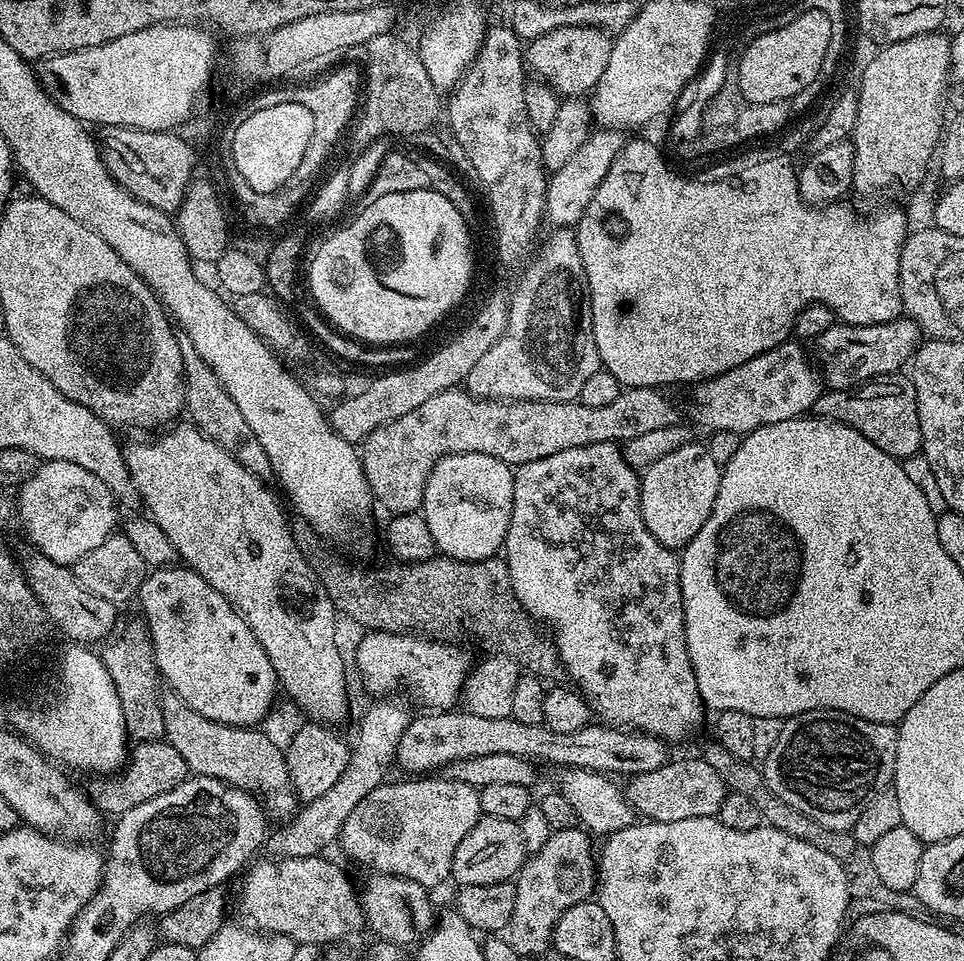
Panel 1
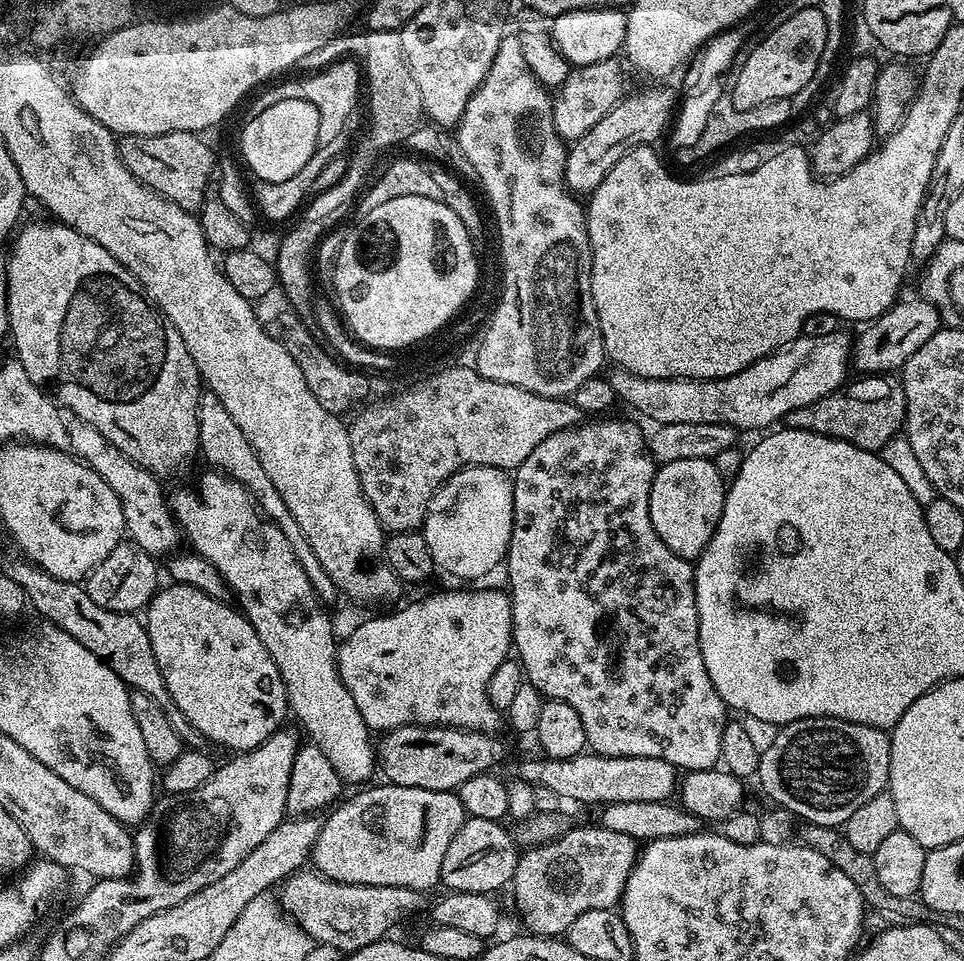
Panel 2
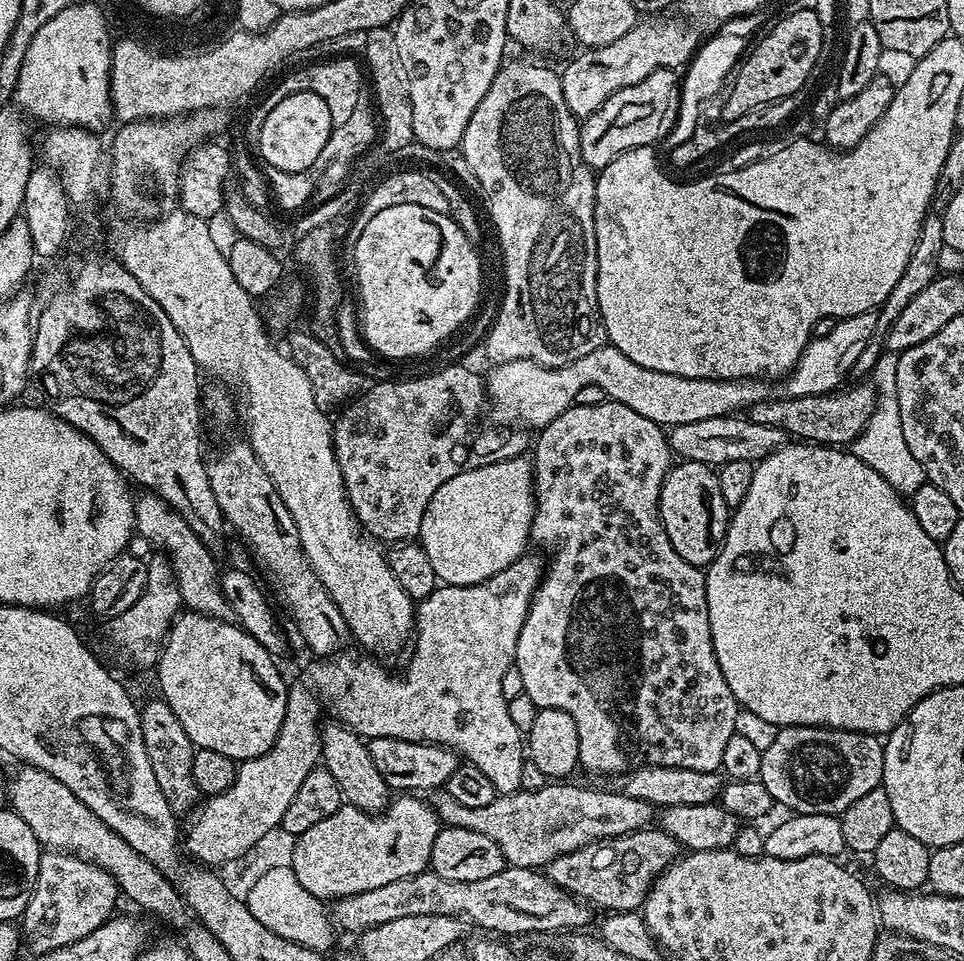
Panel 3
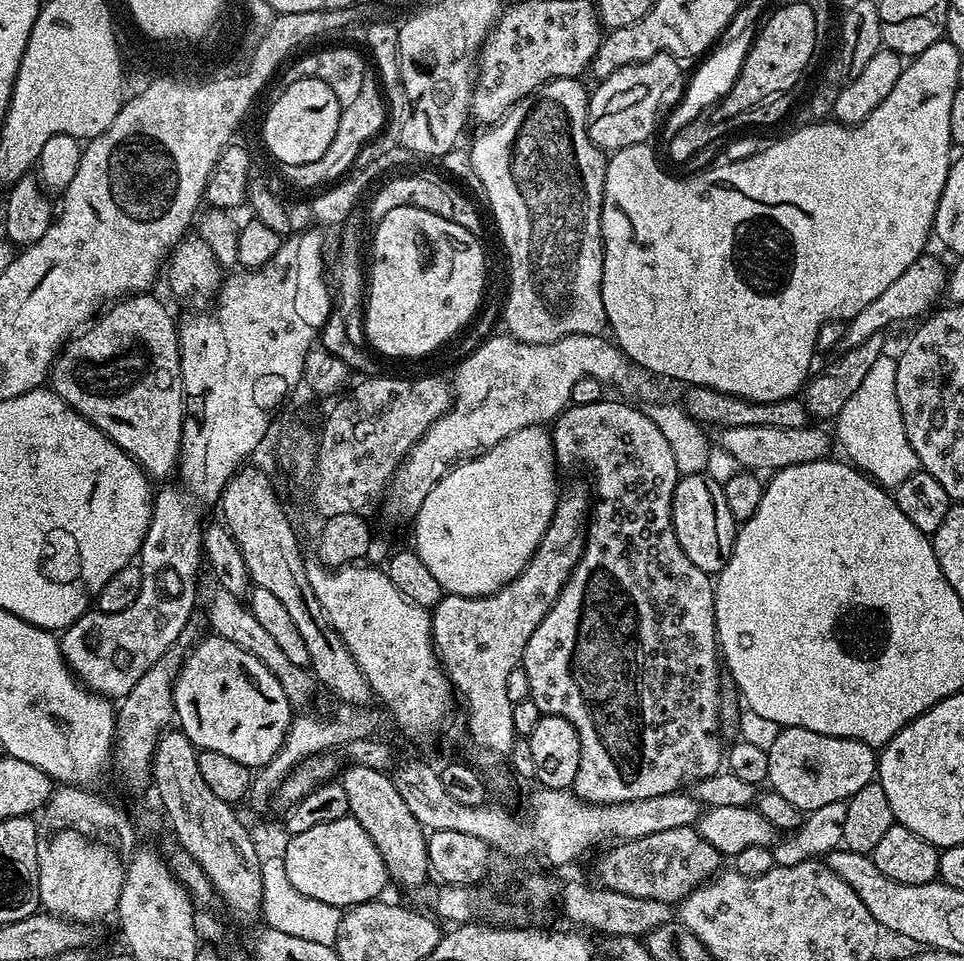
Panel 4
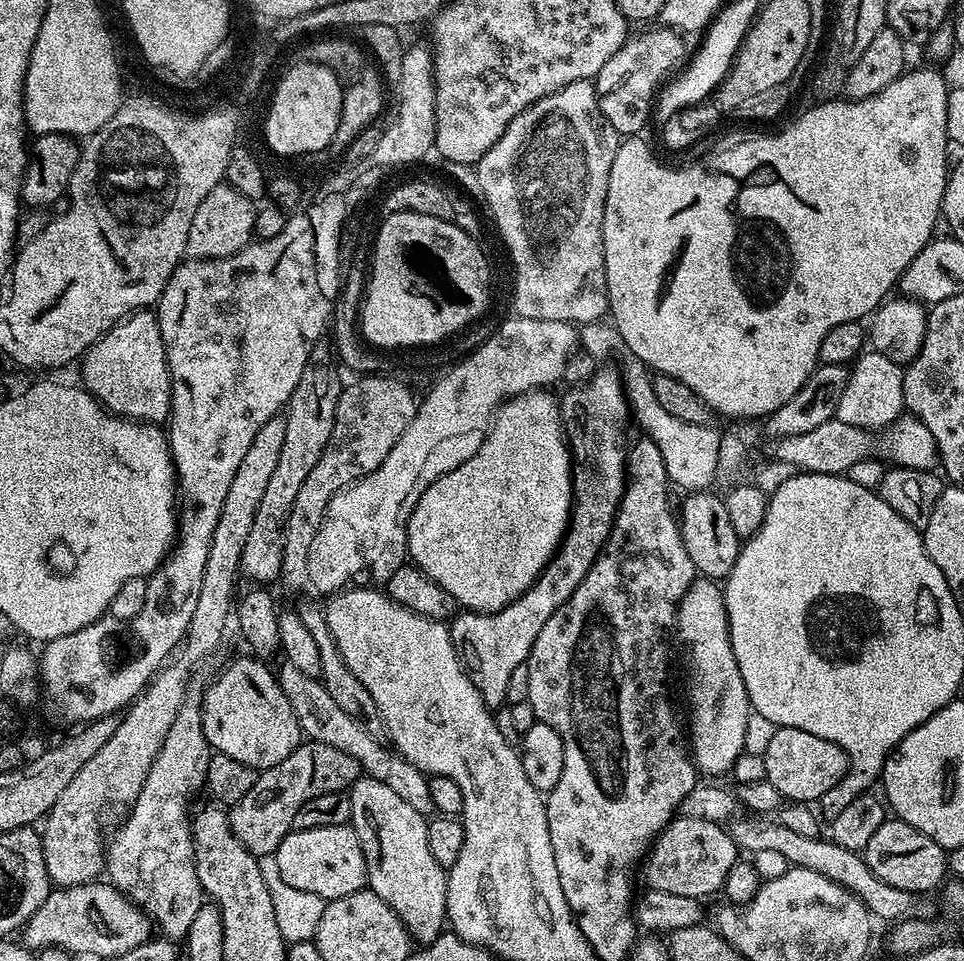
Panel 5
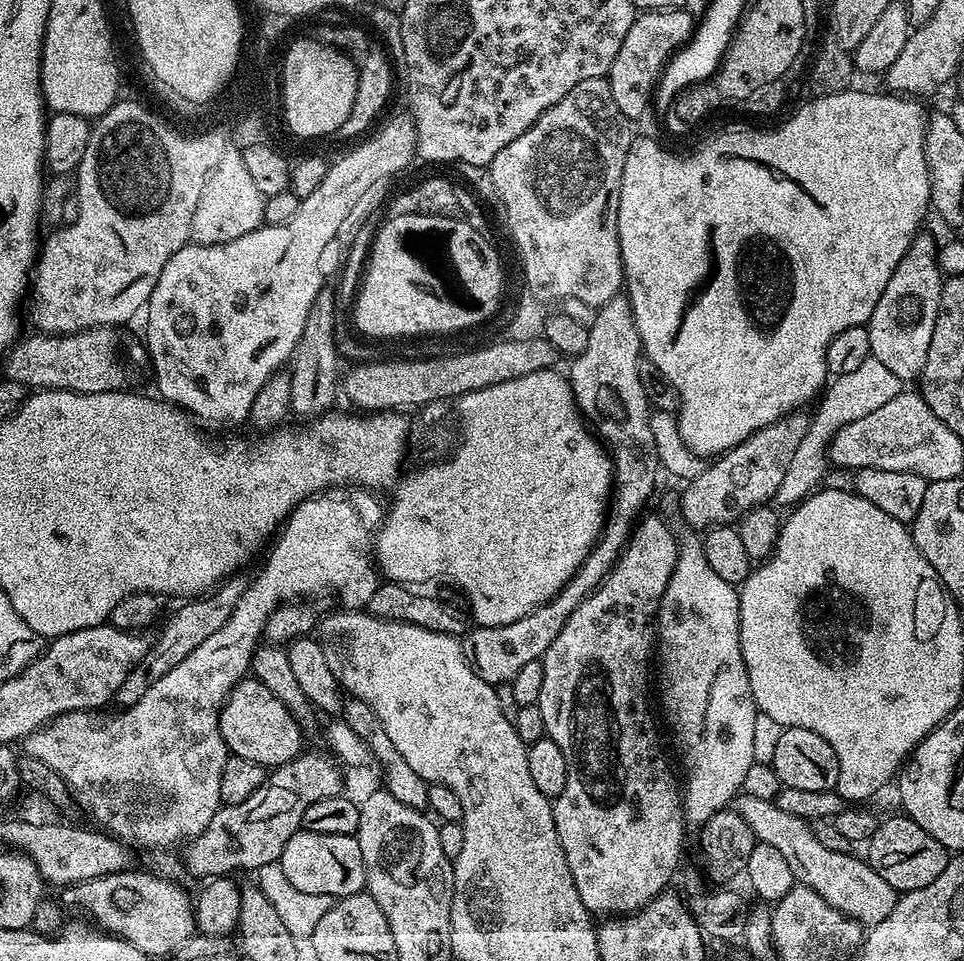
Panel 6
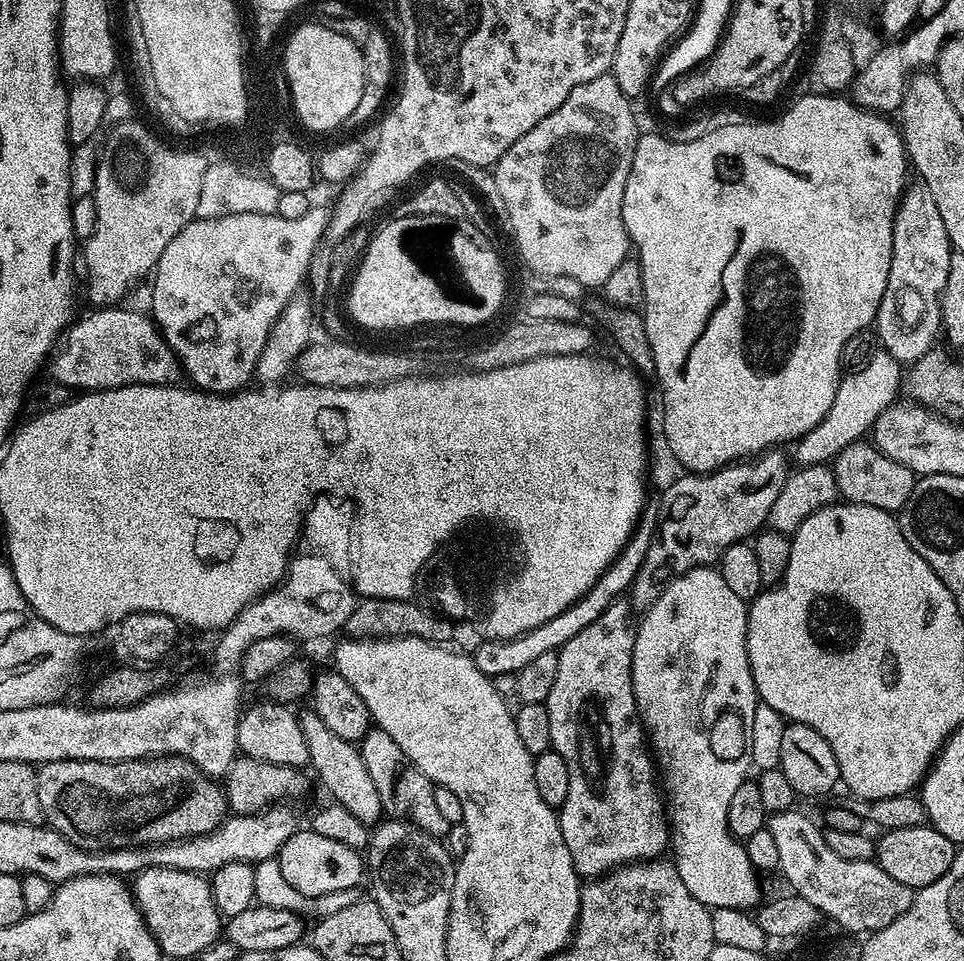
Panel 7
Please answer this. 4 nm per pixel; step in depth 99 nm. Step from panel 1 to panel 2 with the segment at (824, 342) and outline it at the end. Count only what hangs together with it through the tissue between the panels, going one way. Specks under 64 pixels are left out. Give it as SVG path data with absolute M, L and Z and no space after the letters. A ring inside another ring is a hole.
M921 297L901 299L888 308L878 319L871 321L855 337L852 345L853 369L860 374L890 374L903 369L915 350L920 349L941 328L940 315L932 303Z

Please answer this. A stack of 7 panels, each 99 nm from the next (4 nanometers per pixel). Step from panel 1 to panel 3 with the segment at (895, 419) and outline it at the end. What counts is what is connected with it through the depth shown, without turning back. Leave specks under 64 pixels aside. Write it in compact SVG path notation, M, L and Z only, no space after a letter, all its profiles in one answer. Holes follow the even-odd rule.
M852 383L843 390L827 392L821 396L773 395L762 402L754 402L750 409L750 419L758 422L758 426L774 426L774 430L782 430L785 437L796 442L851 446L870 422L876 406L876 389L871 383Z

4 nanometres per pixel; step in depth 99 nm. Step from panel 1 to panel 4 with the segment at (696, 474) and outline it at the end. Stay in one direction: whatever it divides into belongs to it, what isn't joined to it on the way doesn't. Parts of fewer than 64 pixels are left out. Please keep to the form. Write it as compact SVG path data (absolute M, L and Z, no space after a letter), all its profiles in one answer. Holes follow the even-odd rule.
M707 474L693 476L681 475L676 483L672 499L672 525L674 534L690 562L698 570L709 574L718 574L732 556L732 547L736 541L738 523L731 516L723 484L714 481Z

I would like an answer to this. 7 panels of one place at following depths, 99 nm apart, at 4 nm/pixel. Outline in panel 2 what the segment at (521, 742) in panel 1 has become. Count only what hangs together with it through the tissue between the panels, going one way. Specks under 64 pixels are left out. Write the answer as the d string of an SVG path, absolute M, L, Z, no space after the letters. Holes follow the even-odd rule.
M411 724L392 728L378 740L378 768L389 784L435 792L456 792L466 778L483 776L504 756L504 744L487 732Z

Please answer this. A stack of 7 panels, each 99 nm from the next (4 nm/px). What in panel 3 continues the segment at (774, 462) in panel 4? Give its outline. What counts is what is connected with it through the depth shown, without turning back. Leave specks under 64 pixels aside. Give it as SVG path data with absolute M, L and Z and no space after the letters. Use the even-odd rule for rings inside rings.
M740 414L705 418L702 422L674 424L671 425L667 437L673 457L702 462L709 466L721 466L738 459L759 462L772 452L783 448L786 443L782 430L774 430L774 426L758 426L758 422Z

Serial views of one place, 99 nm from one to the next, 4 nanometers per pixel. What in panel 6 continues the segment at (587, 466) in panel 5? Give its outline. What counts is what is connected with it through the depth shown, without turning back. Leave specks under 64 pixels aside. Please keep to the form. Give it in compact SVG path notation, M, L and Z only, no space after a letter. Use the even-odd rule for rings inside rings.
M621 294L610 298L610 302L600 305L596 312L597 320L593 325L588 326L586 350L581 356L577 356L571 361L572 369L567 369L566 375L568 383L572 386L577 408L594 425L595 435L599 437L612 457L612 494L604 518L604 528L600 531L596 544L586 554L582 566L578 566L578 570L570 578L570 582L566 582L566 586L562 586L562 590L558 590L558 594L554 594L554 598L550 602L546 602L538 610L526 614L526 618L518 618L518 622L510 622L506 626L494 626L493 628L476 626L463 637L464 657L471 664L472 669L487 684L493 686L509 683L514 678L514 674L518 674L518 670L522 670L522 666L543 658L546 650L550 650L550 642L554 642L554 638L558 638L558 634L562 634L562 626L566 626L566 618L570 618L570 614L574 614L574 610L578 610L578 606L582 606L582 602L586 602L588 595L604 581L606 574L610 574L614 562L620 556L620 551L628 545L628 539L631 538L633 528L641 519L648 499L652 500L657 491L656 475L661 475L662 467L659 456L655 452L654 433L651 429L654 409L646 398L642 378L638 378L638 362L642 359L642 349L632 307L627 295Z

